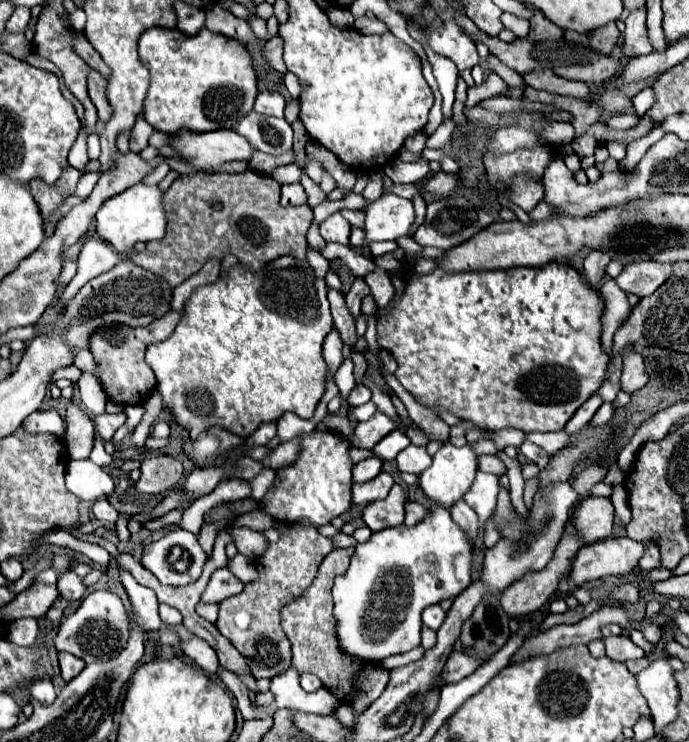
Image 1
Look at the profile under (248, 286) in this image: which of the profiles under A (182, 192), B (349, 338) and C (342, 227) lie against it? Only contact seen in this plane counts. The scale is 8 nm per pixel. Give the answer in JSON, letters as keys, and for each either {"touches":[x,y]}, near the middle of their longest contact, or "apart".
{"A":{"touches":[269,262]},"B":{"touches":[329,308]},"C":"apart"}

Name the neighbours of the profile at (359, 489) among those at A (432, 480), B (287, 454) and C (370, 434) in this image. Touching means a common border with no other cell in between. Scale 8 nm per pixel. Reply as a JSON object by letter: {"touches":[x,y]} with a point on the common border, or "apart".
{"A":"apart","B":"apart","C":"apart"}

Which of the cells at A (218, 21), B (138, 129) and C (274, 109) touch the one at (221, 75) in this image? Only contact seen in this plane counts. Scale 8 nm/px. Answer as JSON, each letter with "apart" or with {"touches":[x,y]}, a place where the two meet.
{"A":{"touches":[226,36]},"B":{"touches":[147,122]},"C":{"touches":[254,100]}}

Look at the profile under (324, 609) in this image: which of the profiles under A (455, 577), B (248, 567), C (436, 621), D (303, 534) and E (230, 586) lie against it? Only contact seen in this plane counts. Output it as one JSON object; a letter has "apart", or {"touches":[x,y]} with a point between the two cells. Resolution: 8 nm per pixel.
{"A":{"touches":[334,617]},"B":"apart","C":"apart","D":{"touches":[294,600]},"E":"apart"}

